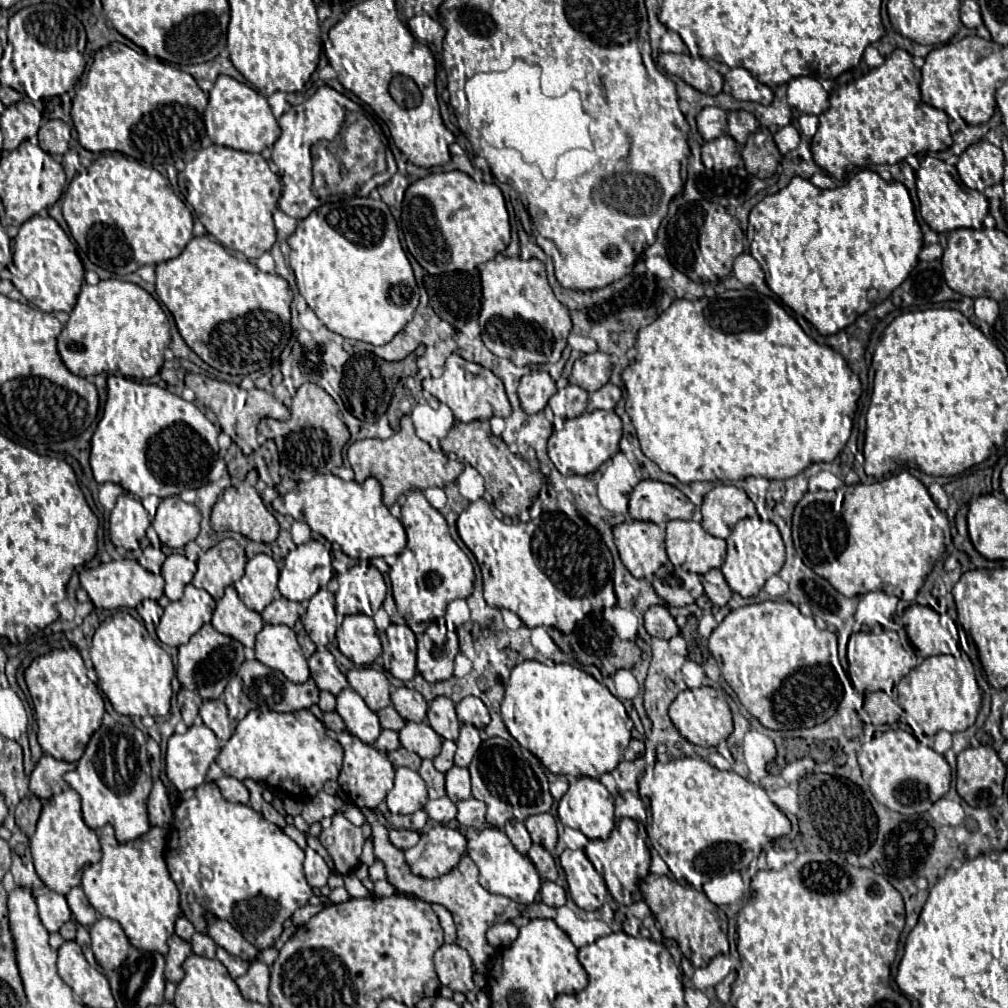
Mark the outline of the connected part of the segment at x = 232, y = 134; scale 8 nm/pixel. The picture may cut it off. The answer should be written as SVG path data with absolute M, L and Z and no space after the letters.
M219 75L213 89L209 91L203 121L206 133L213 143L239 149L239 151L249 151L249 153L261 153L265 147L273 147L273 143L281 135L281 129L271 113L267 99L255 89L251 89L249 85L239 83L229 75Z

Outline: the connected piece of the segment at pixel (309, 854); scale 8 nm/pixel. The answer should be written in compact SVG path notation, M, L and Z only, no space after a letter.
M305 847L305 863L303 863L303 869L305 869L307 883L311 887L323 887L323 885L327 885L327 877L331 873L331 869L323 861L323 857L319 853L315 853L311 847Z

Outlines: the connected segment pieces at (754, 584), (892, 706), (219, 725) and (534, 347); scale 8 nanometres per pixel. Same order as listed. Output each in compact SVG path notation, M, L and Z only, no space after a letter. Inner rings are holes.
M749 477L749 503L747 503L747 519L741 519L731 535L727 537L727 557L721 567L725 581L729 583L731 591L739 593L741 597L755 597L765 581L779 573L779 569L785 563L785 547L781 541L779 529L771 523L769 509L766 505L766 489L770 481L765 478ZM756 508L756 509L755 509ZM755 514L755 515L754 515Z
M881 691L866 692L863 706L874 725L894 724L904 712L892 697Z
M213 699L213 701L205 701L201 705L201 711L199 711L203 723L219 737L221 743L229 741L231 737L231 721L227 717L227 707L223 703L223 699Z
M499 253L483 265L481 271L483 305L479 315L481 337L485 347L501 359L509 359L517 367L531 363L557 363L567 345L571 331L569 309L553 295L545 265L539 259L511 259Z

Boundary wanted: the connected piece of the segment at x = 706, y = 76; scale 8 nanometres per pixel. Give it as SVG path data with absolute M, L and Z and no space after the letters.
M661 53L659 67L663 67L669 75L681 77L687 85L695 87L703 95L719 95L723 89L723 77L701 57L677 55L677 53Z

